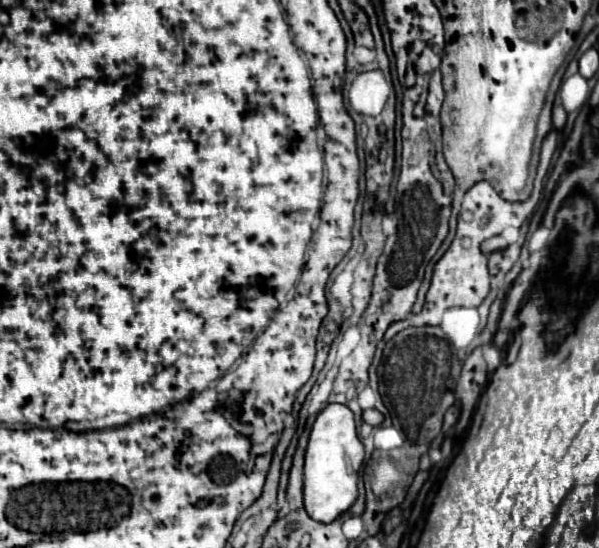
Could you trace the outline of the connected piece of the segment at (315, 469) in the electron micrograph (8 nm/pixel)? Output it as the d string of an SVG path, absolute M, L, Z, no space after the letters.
M328 404L316 418L304 462L304 508L318 522L332 522L344 514L358 496L358 472L364 460L364 446L356 436L354 414L344 404Z

